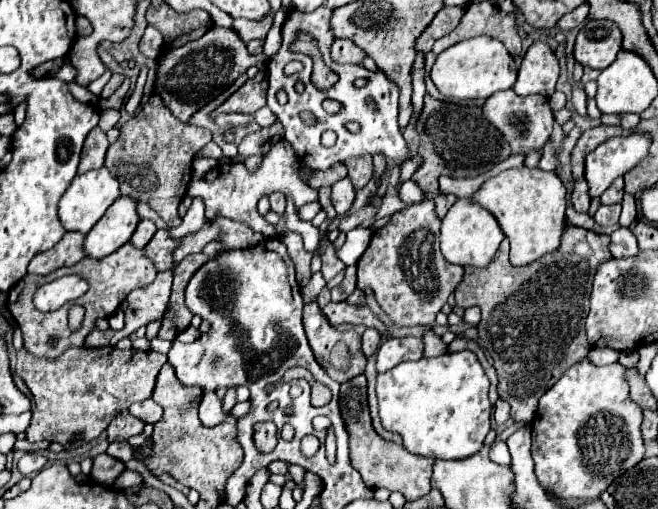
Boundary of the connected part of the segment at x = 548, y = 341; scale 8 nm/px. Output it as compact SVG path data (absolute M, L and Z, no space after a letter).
M568 226L562 234L560 248L528 266L518 268L508 262L508 240L500 244L496 256L488 266L466 266L464 280L454 290L456 306L480 306L482 320L478 324L478 336L484 344L484 350L494 360L494 368L498 372L498 396L512 406L510 416L514 420L530 420L528 412L536 412L540 396L552 388L572 364L586 358L592 350L590 342L586 340L584 322L588 316L594 272L602 262L612 258L608 242L610 236Z

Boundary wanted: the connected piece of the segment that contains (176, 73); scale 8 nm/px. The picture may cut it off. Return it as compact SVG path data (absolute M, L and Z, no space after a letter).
M212 28L202 38L186 42L174 52L166 52L158 64L156 64L156 76L154 76L154 90L152 94L160 96L164 106L170 108L170 112L184 124L192 118L194 112L198 112L202 106L206 106L210 100L218 96L218 92L226 90L240 74L244 74L250 66L258 66L260 70L266 68L266 54L252 56L246 50L246 44L238 38L238 34L232 28Z

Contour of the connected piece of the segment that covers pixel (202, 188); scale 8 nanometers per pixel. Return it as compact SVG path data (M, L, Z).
M280 140L264 156L262 166L256 172L248 172L248 168L240 162L238 164L236 162L222 162L216 168L212 168L210 172L206 172L204 176L192 178L192 182L188 186L188 196L204 200L206 220L214 220L216 216L224 216L224 218L230 218L230 220L236 220L236 222L250 226L254 232L260 232L264 238L274 238L274 236L278 238L278 232L274 230L274 226L268 224L266 218L258 214L256 204L262 196L272 194L276 190L284 192L284 194L292 194L296 208L308 204L308 202L318 202L318 190L312 190L310 186L302 184L302 180L298 176L298 168L300 168L300 160L298 160L294 148L290 146L290 142Z

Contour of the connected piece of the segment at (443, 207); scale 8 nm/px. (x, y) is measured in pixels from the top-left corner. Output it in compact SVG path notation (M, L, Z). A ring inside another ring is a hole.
M438 194L438 196L434 198L434 202L436 202L436 214L438 214L438 218L442 220L444 214L448 212L448 208L456 202L456 196L454 196L454 194Z

